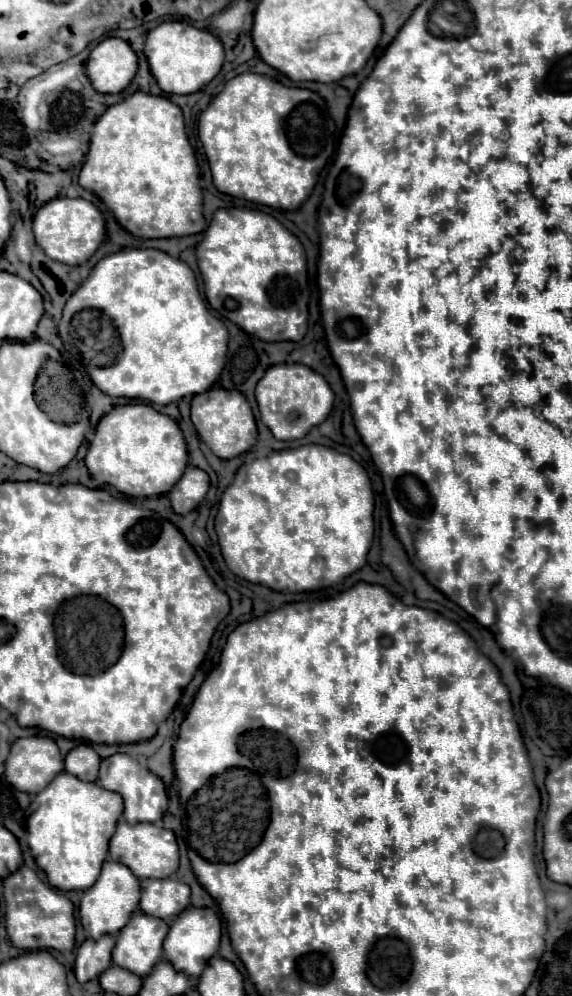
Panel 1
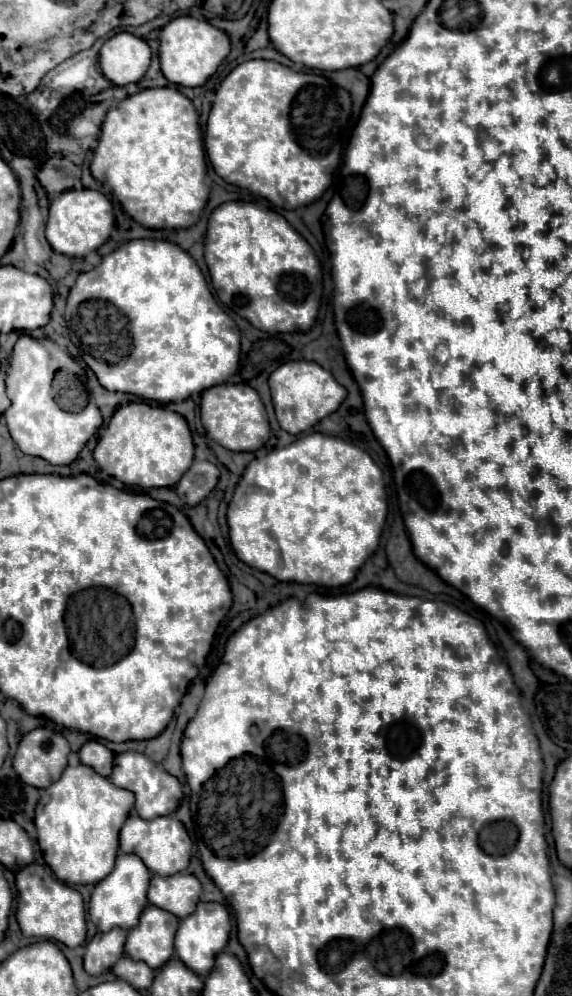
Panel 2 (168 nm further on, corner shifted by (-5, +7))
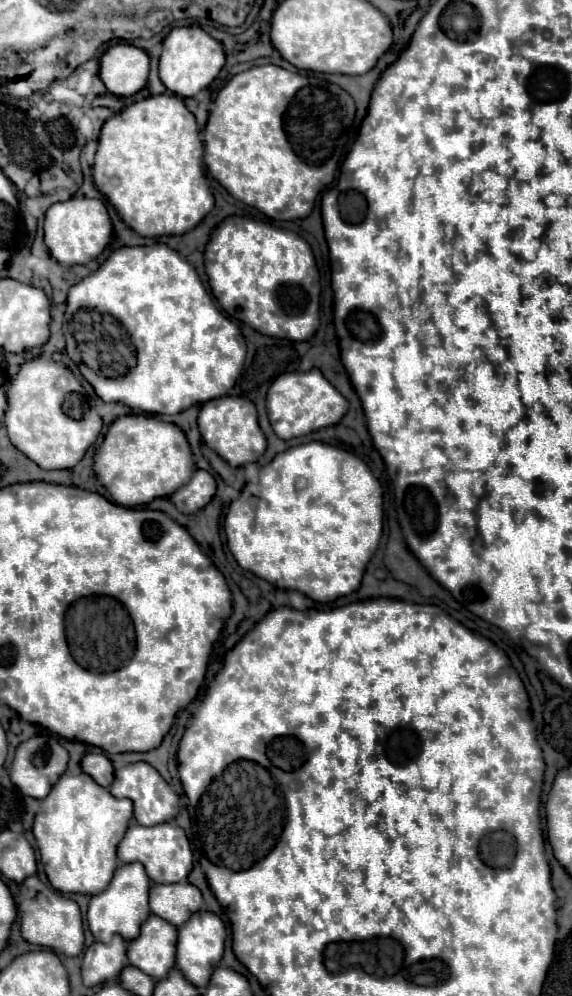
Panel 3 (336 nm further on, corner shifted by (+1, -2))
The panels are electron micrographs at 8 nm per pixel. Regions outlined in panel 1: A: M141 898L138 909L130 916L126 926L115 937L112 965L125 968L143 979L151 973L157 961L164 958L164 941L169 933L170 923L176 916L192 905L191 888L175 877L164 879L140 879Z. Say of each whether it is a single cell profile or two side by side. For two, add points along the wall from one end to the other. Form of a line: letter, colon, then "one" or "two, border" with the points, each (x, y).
A: two, border (138, 909), (140, 908), (149, 915), (160, 917), (168, 924)

